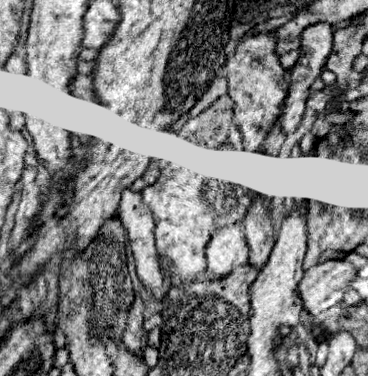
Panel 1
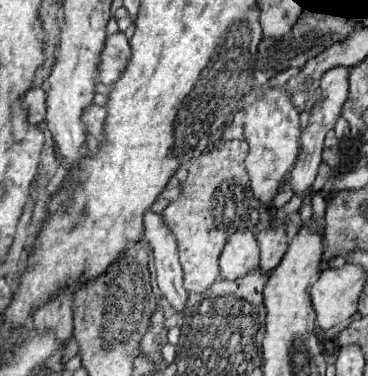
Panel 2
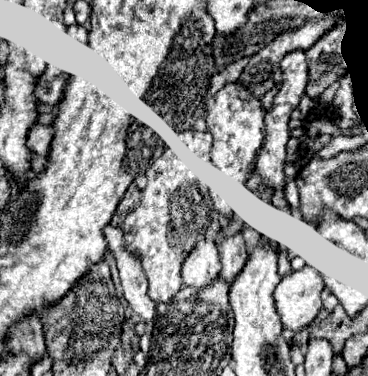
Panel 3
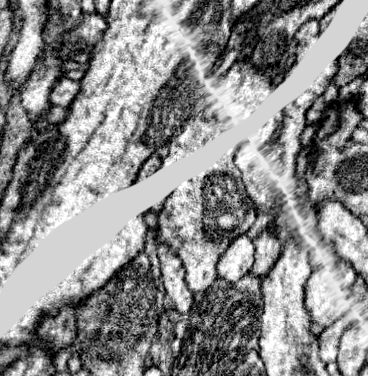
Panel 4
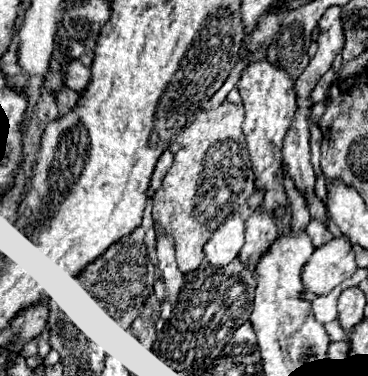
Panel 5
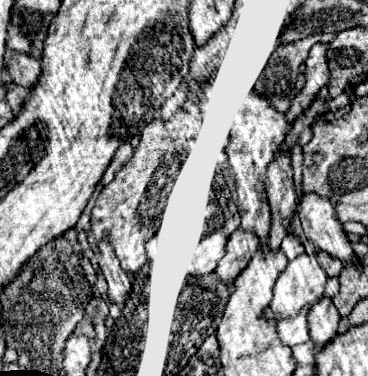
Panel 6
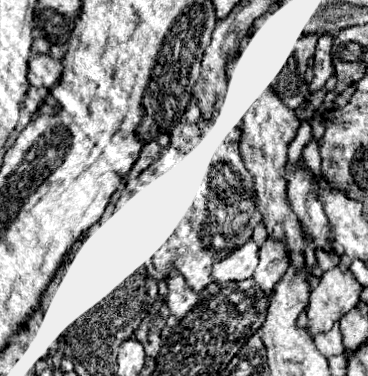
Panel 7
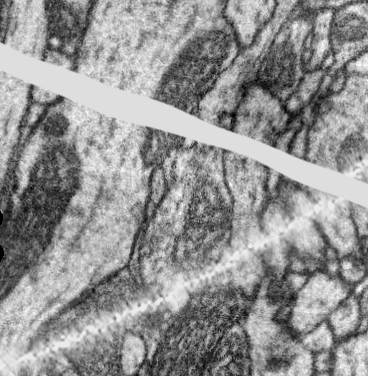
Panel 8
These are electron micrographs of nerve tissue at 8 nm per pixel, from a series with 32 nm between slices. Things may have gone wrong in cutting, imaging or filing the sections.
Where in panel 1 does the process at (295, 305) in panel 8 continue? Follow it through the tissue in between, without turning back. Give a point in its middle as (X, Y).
(323, 284)

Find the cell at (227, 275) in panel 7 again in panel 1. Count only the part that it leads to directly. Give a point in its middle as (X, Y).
(230, 248)

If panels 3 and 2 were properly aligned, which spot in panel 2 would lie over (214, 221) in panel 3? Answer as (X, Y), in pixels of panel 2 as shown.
(255, 216)

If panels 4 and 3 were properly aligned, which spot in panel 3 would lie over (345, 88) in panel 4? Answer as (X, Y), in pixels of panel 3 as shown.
(321, 96)

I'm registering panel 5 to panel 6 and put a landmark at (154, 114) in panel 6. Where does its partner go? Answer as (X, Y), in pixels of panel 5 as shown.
(195, 117)

